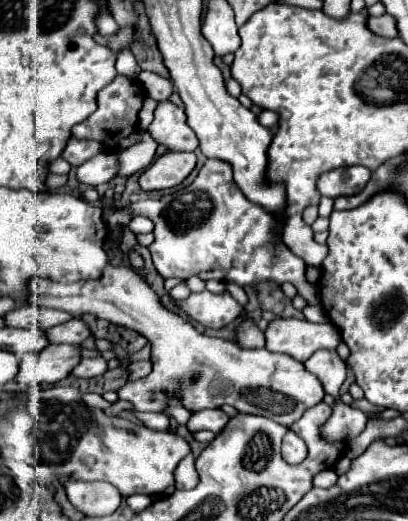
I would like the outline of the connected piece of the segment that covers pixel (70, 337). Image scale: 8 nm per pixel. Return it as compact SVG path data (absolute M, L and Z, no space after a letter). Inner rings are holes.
M70 319L68 323L62 323L62 325L46 329L46 337L48 337L48 343L80 345L84 339L90 337L90 331L80 319Z

